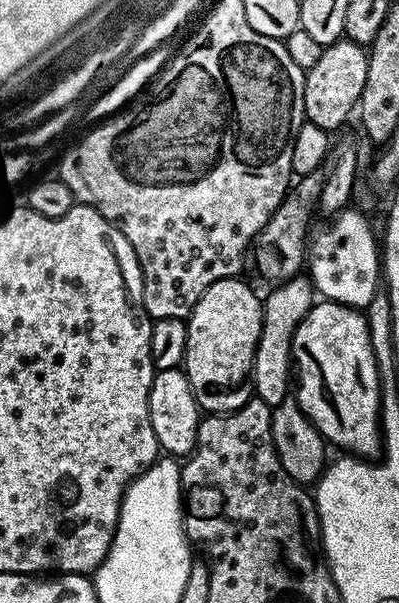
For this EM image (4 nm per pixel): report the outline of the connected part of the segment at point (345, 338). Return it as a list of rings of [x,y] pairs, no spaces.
[[[322,299],[299,322],[293,339],[292,367],[295,369],[295,399],[303,414],[314,424],[322,440],[338,444],[341,450],[358,458],[373,458],[382,451],[381,435],[381,375],[371,346],[369,324],[356,308]]]

